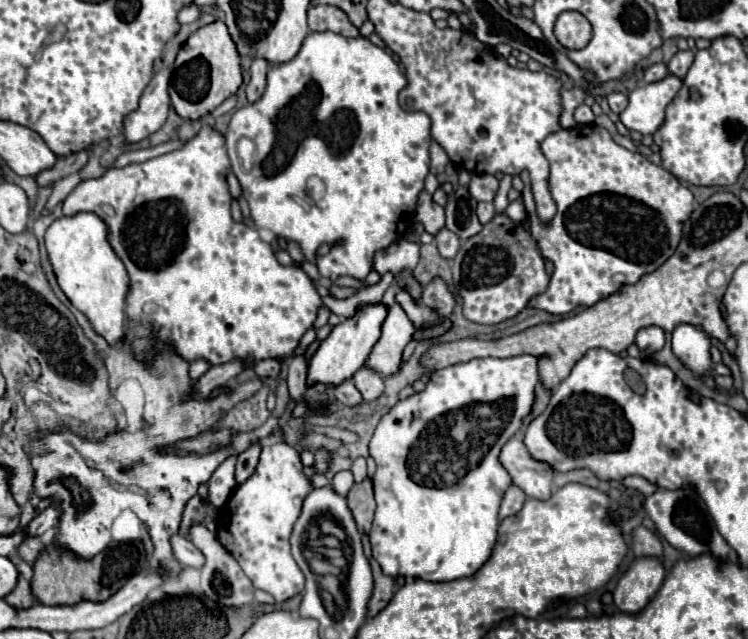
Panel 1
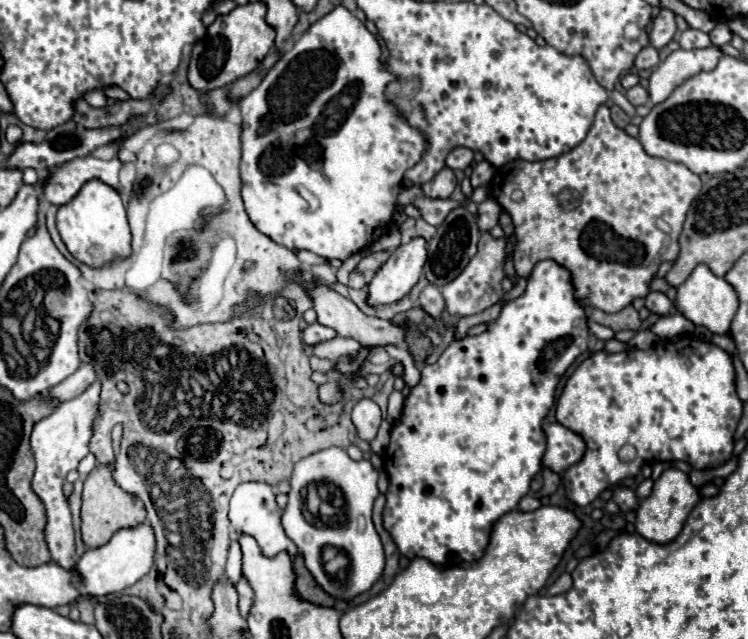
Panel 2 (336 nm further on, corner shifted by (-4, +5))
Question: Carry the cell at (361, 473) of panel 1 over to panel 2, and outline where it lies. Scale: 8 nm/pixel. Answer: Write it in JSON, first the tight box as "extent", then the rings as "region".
{"extent":[352,399,382,441],"region":[[[360,399],[352,411],[352,423],[356,425],[358,437],[364,441],[372,441],[380,427],[382,415],[380,407],[372,399]]]}

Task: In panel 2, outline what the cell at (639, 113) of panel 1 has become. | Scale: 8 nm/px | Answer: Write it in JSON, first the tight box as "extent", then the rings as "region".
{"extent":[648,47,720,105],"region":[[[706,47],[706,49],[678,49],[668,55],[666,61],[662,61],[650,75],[648,95],[652,105],[660,105],[666,101],[676,87],[680,87],[686,79],[694,77],[700,71],[712,71],[720,59],[718,47]]]}

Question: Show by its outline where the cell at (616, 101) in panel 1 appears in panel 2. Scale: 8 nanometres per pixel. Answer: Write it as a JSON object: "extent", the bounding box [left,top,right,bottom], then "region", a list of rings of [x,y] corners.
{"extent":[626,85,648,107],"region":[[[636,85],[636,87],[632,87],[632,89],[626,91],[626,99],[628,99],[634,107],[644,105],[644,103],[648,103],[648,91],[646,91],[642,85]]]}

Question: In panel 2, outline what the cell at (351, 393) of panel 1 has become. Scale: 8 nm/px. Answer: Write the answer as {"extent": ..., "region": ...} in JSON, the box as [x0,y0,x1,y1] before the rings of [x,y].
{"extent":[302,323,336,345],"region":[[[312,323],[304,329],[302,333],[302,339],[306,345],[318,345],[318,343],[324,343],[324,341],[330,341],[336,337],[336,331],[332,331],[330,327],[320,327],[318,323]]]}

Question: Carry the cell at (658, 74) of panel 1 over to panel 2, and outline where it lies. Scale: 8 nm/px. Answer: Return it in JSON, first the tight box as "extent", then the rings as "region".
{"extent":[634,47,660,71],"region":[[[644,47],[644,49],[638,53],[638,57],[636,57],[636,61],[634,61],[634,67],[636,67],[638,71],[642,71],[642,69],[654,69],[658,63],[660,63],[658,51],[656,51],[654,47]]]}

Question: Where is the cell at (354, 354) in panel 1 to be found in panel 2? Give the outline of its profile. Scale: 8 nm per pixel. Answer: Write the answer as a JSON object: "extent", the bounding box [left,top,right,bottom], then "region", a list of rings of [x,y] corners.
{"extent":[366,237,426,307],"region":[[[418,237],[406,245],[400,245],[368,283],[366,303],[370,307],[398,303],[418,283],[424,263],[426,263],[424,239]]]}

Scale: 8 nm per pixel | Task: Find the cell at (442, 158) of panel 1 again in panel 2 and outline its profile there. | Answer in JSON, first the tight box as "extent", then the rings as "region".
{"extent":[446,147,474,169],"region":[[[456,147],[446,157],[446,165],[450,169],[466,169],[472,163],[472,157],[474,157],[474,153],[468,147]]]}

